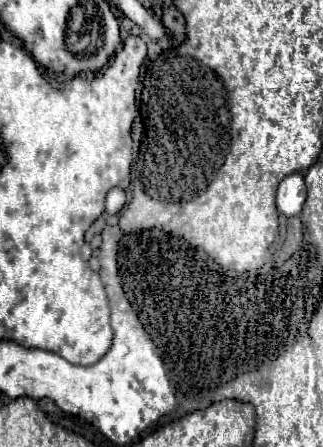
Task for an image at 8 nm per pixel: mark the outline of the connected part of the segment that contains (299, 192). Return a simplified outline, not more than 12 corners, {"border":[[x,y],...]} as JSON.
{"border":[[302,172],[286,176],[276,194],[278,212],[298,216],[306,200]]}

